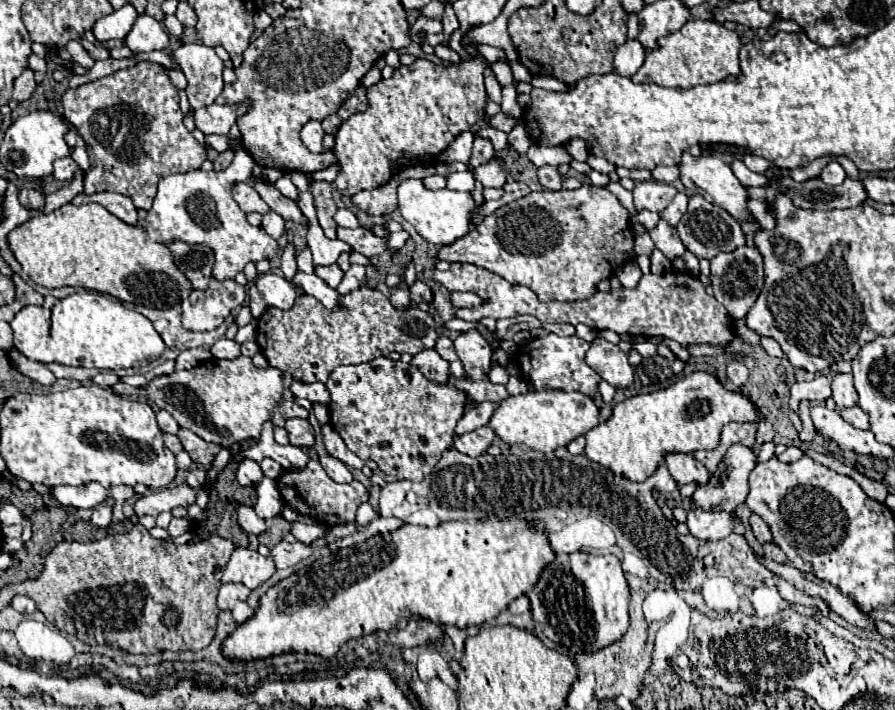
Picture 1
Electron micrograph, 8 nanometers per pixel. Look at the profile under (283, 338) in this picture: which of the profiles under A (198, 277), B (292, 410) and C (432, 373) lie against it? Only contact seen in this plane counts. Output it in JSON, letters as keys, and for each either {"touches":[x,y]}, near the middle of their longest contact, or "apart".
{"A":"apart","B":"apart","C":{"touches":[424,349]}}

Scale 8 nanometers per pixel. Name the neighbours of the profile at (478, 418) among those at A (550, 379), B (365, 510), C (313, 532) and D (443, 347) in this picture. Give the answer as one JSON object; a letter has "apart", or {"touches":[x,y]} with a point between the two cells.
{"A":"apart","B":"apart","C":"apart","D":"apart"}

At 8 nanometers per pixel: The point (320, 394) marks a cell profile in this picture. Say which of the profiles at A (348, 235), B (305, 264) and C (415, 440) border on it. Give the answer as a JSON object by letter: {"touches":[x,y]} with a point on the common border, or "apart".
{"A":"apart","B":"apart","C":{"touches":[329,394]}}

